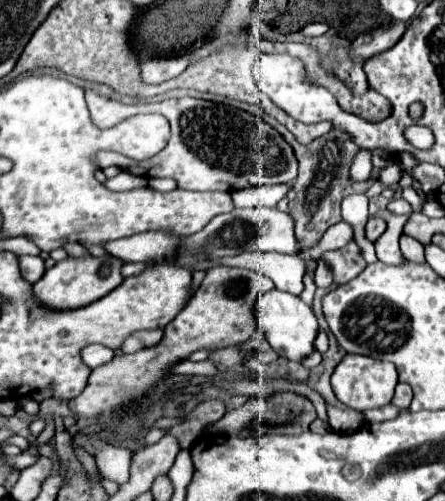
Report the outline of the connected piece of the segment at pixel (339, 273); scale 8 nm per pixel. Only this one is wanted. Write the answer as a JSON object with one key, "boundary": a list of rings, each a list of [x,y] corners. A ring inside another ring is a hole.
{"boundary":[[[351,241],[343,249],[325,253],[323,259],[329,261],[331,267],[333,267],[335,285],[341,285],[341,283],[347,283],[347,281],[355,279],[365,269],[365,261],[363,261],[361,251],[359,251],[359,247],[357,247],[355,241]]]}

